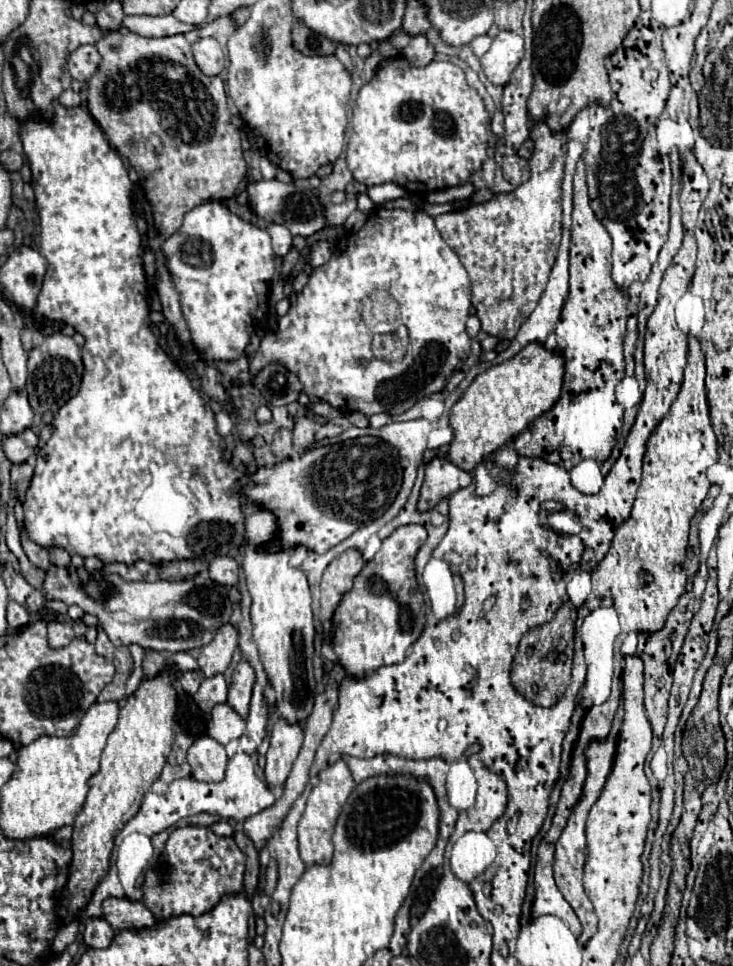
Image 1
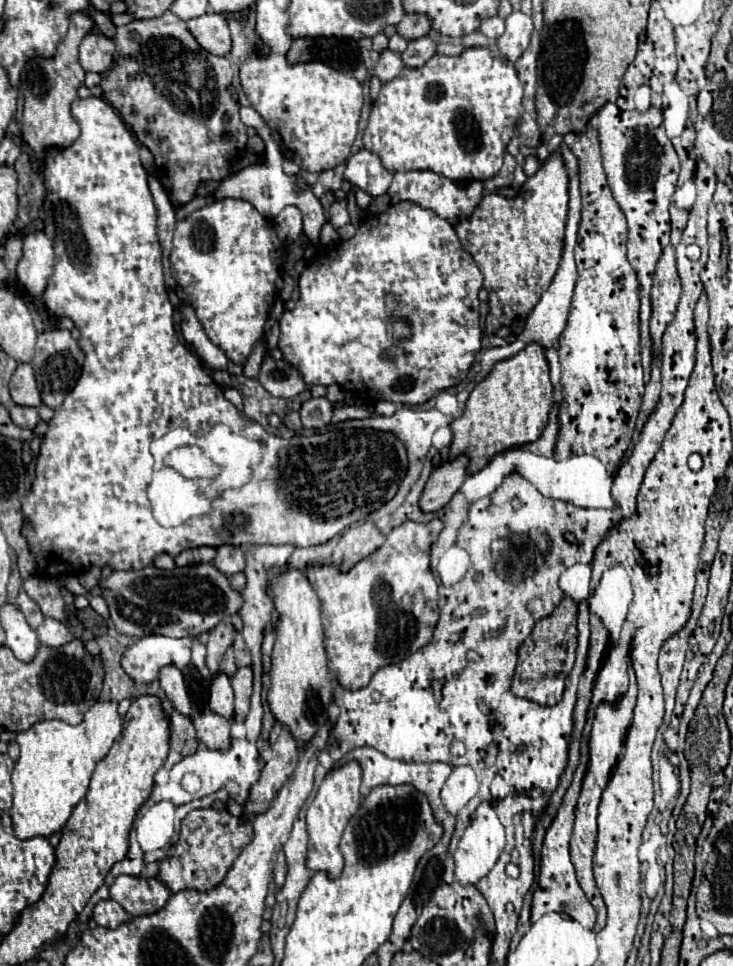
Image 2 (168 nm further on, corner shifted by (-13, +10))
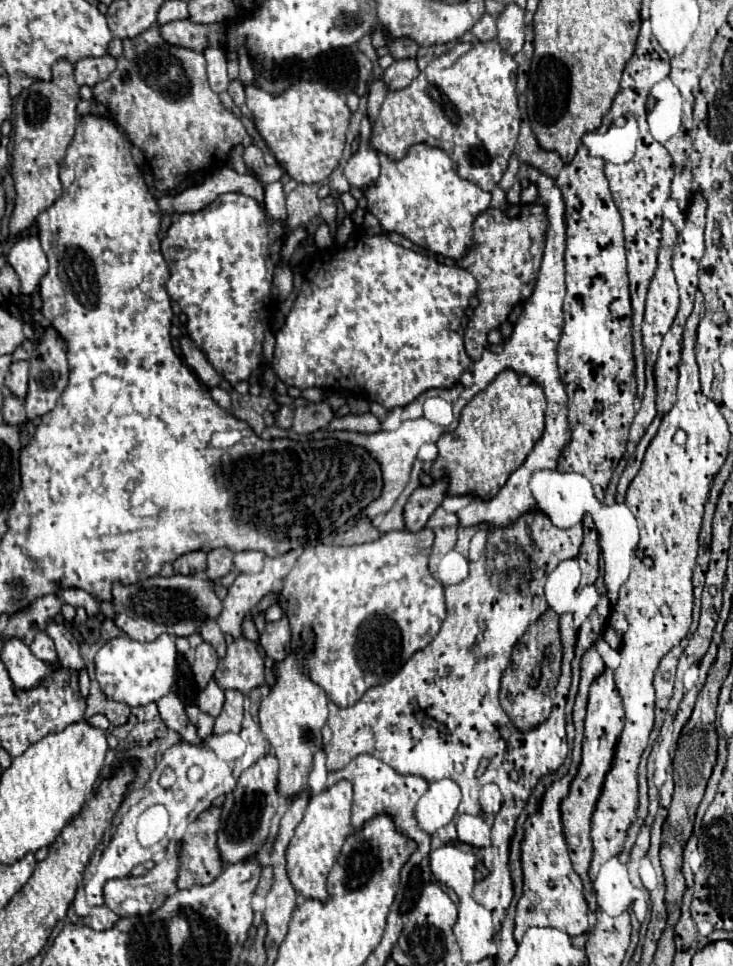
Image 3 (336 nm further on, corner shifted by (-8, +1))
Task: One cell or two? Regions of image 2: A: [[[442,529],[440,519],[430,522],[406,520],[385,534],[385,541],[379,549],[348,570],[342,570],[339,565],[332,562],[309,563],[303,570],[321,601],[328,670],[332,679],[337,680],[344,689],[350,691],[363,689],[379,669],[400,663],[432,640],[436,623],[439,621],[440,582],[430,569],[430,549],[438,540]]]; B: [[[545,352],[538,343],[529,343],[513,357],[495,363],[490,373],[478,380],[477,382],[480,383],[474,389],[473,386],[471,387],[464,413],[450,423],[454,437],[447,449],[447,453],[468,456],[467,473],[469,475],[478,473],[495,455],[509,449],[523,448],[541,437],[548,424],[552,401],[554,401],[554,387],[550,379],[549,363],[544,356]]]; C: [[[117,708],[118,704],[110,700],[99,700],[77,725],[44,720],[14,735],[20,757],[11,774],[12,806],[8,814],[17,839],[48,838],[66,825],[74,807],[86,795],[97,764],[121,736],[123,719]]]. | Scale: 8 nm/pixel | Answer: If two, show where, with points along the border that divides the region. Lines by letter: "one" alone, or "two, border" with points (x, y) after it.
A: one
B: one
C: one

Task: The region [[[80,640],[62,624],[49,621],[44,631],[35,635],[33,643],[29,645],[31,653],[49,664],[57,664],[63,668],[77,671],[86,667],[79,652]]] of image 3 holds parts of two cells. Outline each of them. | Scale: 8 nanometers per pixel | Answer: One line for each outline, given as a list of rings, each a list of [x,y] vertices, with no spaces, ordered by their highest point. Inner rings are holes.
[[[49,621],[44,631],[53,640],[54,649],[58,655],[58,666],[77,671],[86,667],[79,652],[80,640],[75,638],[63,623],[57,624],[57,622]]]
[[[40,631],[35,635],[33,643],[29,645],[31,653],[42,660],[42,662],[49,664],[58,663],[58,655],[56,649],[54,649],[54,643],[52,638],[50,638],[45,631]]]

